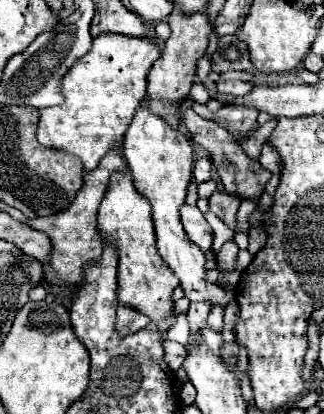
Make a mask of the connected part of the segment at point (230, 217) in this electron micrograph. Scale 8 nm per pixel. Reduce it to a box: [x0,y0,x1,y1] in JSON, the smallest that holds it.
[210,190,240,232]

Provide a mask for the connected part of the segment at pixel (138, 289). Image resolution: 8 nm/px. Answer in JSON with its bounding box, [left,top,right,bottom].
[98,174,178,322]

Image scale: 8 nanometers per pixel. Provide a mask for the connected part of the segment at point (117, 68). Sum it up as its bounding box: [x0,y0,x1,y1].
[38,36,160,170]

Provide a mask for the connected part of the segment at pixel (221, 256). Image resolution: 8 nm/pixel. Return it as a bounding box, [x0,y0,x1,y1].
[216,240,238,272]

